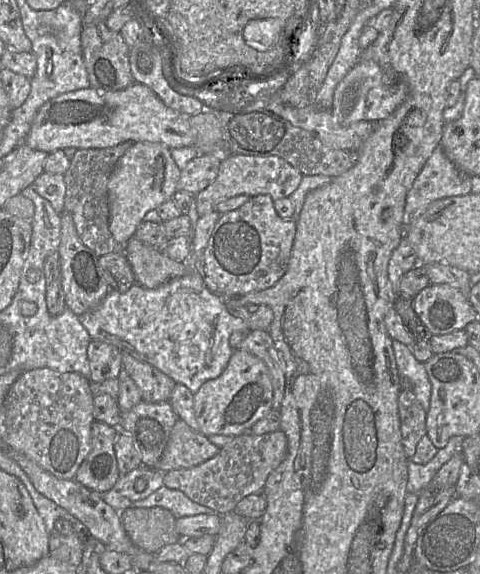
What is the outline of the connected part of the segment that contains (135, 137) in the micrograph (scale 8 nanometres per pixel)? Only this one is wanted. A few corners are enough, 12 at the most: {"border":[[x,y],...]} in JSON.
{"border":[[148,86],[92,87],[38,110],[22,143],[50,154],[124,142],[193,146]]}

